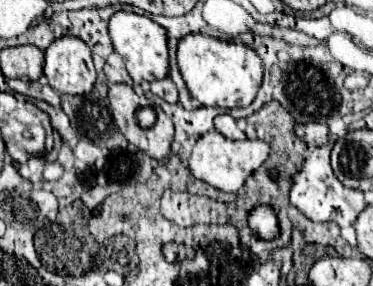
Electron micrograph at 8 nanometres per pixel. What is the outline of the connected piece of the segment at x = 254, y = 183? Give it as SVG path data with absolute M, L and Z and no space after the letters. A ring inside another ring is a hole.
M270 101L270 103L266 103L262 109L258 109L256 113L252 113L251 116L247 117L246 121L246 137L250 140L260 139L266 141L266 143L270 145L272 153L270 153L268 161L266 161L256 173L252 173L252 175L248 177L248 183L244 183L244 187L238 191L238 199L236 199L234 203L230 203L228 209L226 209L228 221L230 221L232 225L236 225L238 231L240 231L240 241L252 251L254 257L258 257L260 261L266 261L266 259L270 257L272 249L284 247L284 245L290 241L290 231L292 231L294 227L298 227L298 229L304 233L304 237L306 237L308 241L318 241L320 245L330 245L330 247L334 247L334 249L338 251L340 257L348 257L348 255L352 253L352 247L348 245L346 239L342 239L340 229L338 229L334 223L320 223L320 225L310 223L306 217L300 215L300 211L298 211L298 209L290 203L290 199L288 199L290 183L292 183L292 181L290 181L290 179L292 179L292 173L294 173L296 169L300 169L300 165L302 165L302 161L304 161L302 151L304 151L304 147L306 147L306 145L294 135L294 125L296 125L296 123L294 123L294 117L292 117L278 101ZM258 205L270 205L270 207L276 211L280 233L278 233L278 237L272 239L272 241L264 241L264 239L260 239L260 237L254 237L252 231L250 231L250 227L248 227L248 215L250 215L250 211L256 209Z

